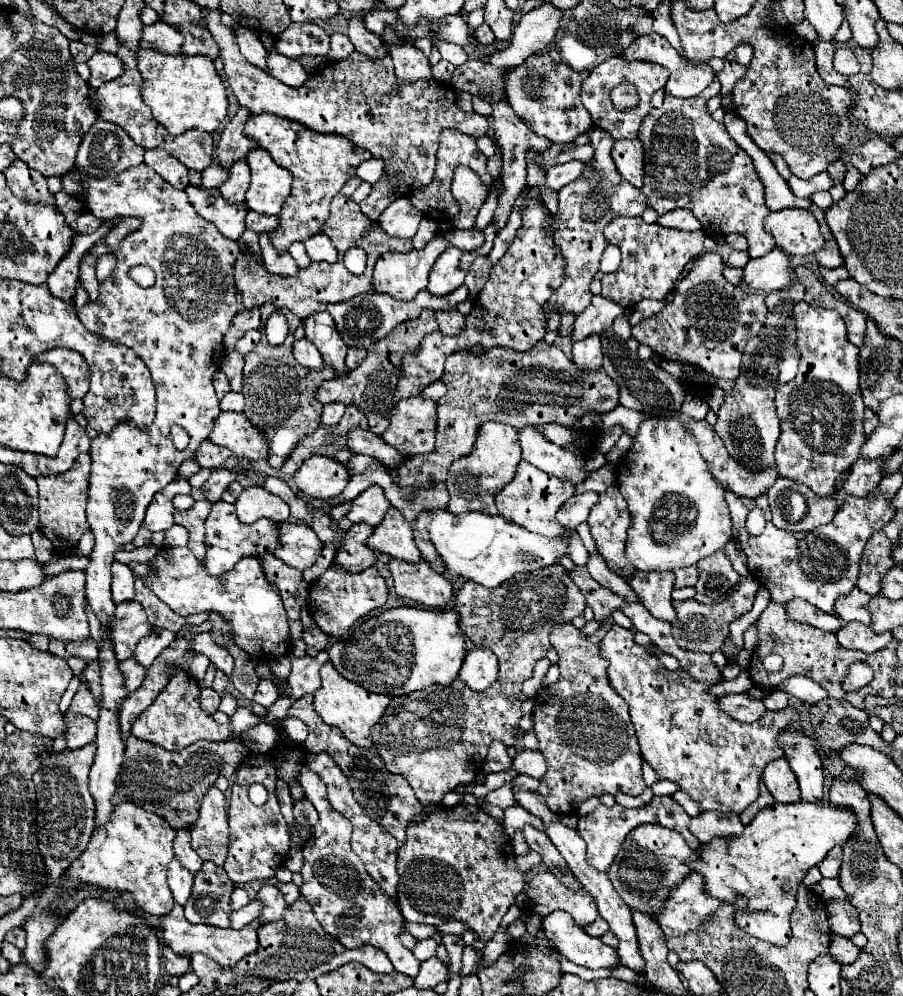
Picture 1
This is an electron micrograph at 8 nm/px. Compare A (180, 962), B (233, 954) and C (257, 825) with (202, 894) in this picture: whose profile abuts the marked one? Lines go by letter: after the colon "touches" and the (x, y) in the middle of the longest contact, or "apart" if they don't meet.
A: apart
B: touches (201, 923)
C: touches (230, 879)

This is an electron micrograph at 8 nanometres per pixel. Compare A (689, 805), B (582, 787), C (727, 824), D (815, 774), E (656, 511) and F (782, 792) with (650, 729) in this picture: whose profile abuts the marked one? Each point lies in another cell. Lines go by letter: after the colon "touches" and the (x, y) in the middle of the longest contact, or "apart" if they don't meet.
A: touches (691, 799)
B: touches (623, 699)
C: touches (721, 811)
D: touches (781, 734)
E: apart
F: touches (767, 764)

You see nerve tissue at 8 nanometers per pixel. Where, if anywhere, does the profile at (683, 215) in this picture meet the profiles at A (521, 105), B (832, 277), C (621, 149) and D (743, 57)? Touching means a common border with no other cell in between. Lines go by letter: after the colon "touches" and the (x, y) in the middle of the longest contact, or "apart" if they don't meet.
A: apart
B: apart
C: apart
D: apart

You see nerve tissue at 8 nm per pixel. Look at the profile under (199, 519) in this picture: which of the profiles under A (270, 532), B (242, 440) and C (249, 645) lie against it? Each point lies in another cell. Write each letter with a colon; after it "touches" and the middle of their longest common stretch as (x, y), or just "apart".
A: touches (205, 532)
B: apart
C: touches (194, 555)

